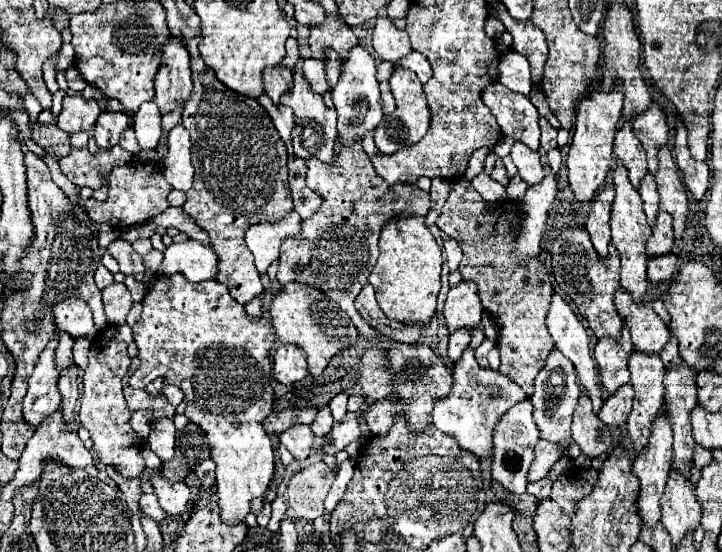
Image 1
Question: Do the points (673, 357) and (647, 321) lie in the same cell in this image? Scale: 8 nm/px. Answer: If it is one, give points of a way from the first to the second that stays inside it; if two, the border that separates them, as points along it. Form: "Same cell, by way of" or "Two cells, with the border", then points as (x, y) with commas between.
Two cells, with the border (660, 354), (664, 350), (664, 347), (666, 346), (672, 335)

